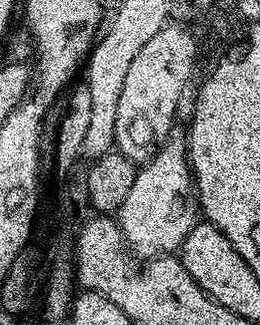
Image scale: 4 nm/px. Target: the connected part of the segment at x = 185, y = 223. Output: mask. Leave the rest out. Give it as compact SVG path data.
M167 140L137 171L135 183L127 190L127 196L116 211L118 229L131 251L139 250L145 256L170 256L181 247L199 218L200 207L197 193L192 189L187 143Z

